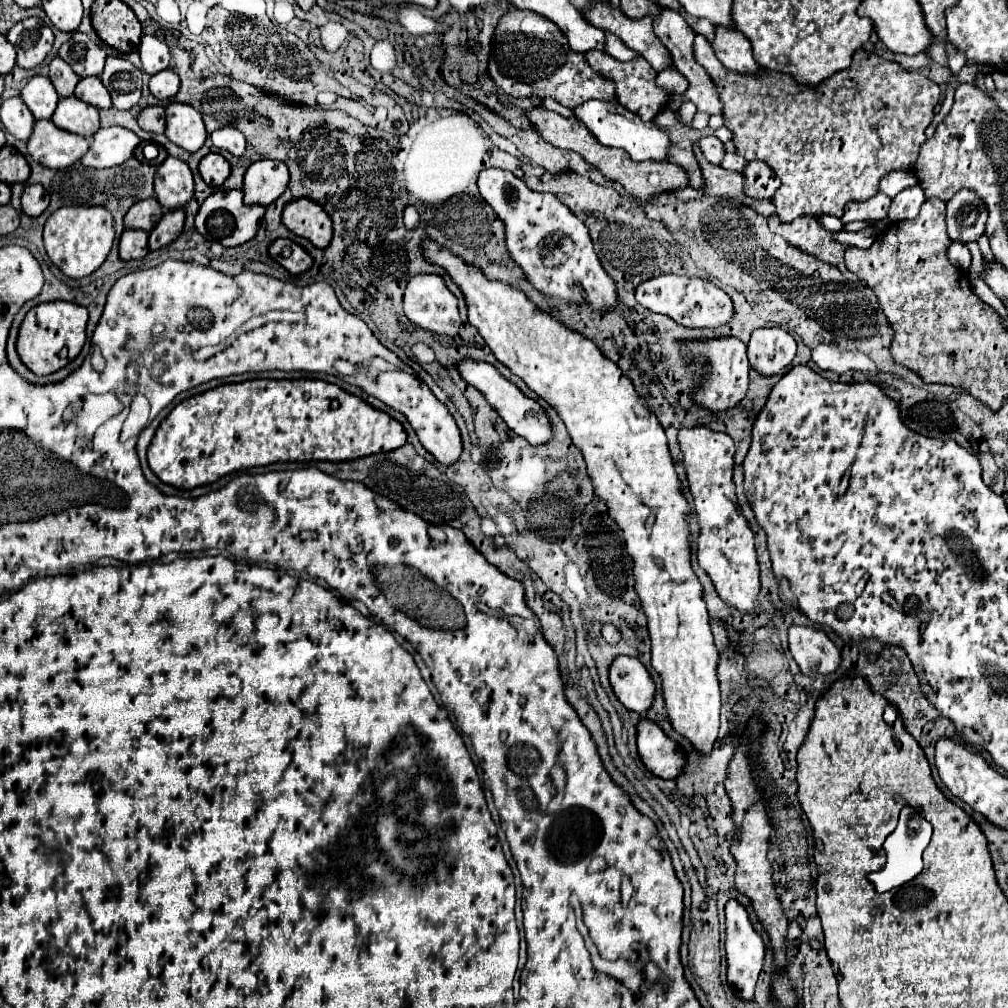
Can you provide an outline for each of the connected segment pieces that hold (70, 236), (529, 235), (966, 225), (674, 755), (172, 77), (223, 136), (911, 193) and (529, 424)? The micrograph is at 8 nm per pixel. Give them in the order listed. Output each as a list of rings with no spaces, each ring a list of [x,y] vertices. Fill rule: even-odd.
[[[96,205],[96,207],[60,207],[56,209],[46,225],[44,225],[44,247],[52,263],[72,279],[82,279],[94,273],[104,259],[108,257],[114,241],[114,225],[112,225],[112,215]]]
[[[498,167],[484,169],[478,177],[484,201],[506,225],[506,245],[530,283],[546,297],[588,301],[592,309],[612,309],[618,303],[616,283],[600,265],[586,225],[552,193],[536,193],[514,173]]]
[[[962,189],[948,201],[946,225],[952,241],[978,241],[978,237],[984,235],[986,219],[986,203],[972,189]]]
[[[640,719],[638,725],[638,755],[646,769],[662,779],[674,779],[682,773],[686,755],[664,731],[650,719]]]
[[[164,69],[162,73],[156,73],[150,77],[150,91],[158,99],[174,97],[178,87],[180,87],[180,79],[172,69]]]
[[[230,125],[222,127],[222,129],[216,129],[212,133],[212,141],[218,149],[230,151],[234,157],[240,157],[244,153],[244,147],[246,147],[244,135],[236,127],[230,127]]]
[[[914,185],[914,187],[908,187],[904,191],[900,191],[892,203],[890,203],[890,211],[888,211],[888,217],[892,221],[904,221],[904,219],[910,219],[910,217],[916,217],[918,211],[920,211],[920,205],[926,201],[924,197],[924,191],[920,185]]]
[[[462,359],[456,363],[456,369],[460,373],[460,377],[476,387],[486,399],[488,403],[496,409],[496,413],[502,417],[502,421],[514,431],[518,433],[520,437],[528,439],[532,445],[538,445],[538,443],[544,443],[546,439],[552,437],[552,427],[550,427],[550,421],[544,413],[544,409],[530,397],[526,397],[512,381],[508,381],[494,365],[486,363],[486,361],[478,361],[478,359]]]

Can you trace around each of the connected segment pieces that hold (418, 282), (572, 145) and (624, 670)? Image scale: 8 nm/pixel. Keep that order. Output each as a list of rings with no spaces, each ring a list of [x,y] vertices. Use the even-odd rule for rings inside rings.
[[[418,275],[404,291],[406,317],[432,333],[456,335],[460,327],[458,301],[440,275]]]
[[[534,107],[530,113],[526,113],[530,123],[534,125],[534,129],[542,135],[544,141],[548,141],[550,145],[558,147],[558,149],[572,149],[576,153],[580,153],[590,165],[594,165],[602,175],[606,175],[606,179],[610,181],[618,181],[624,185],[624,189],[642,199],[648,201],[654,195],[660,195],[664,191],[672,191],[678,187],[684,187],[688,183],[686,179],[686,171],[670,161],[642,161],[636,163],[630,159],[630,155],[624,149],[614,149],[614,147],[604,147],[598,143],[598,139],[594,135],[590,135],[590,131],[586,131],[586,127],[576,119],[576,117],[562,117],[554,111],[542,109],[542,107]]]
[[[626,655],[614,657],[608,669],[608,679],[614,695],[626,709],[646,715],[654,701],[654,683],[638,659]]]

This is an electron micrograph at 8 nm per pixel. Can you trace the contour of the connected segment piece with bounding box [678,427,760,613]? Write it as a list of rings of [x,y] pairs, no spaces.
[[[692,427],[678,431],[678,445],[684,453],[688,489],[694,497],[694,513],[700,527],[696,541],[698,563],[710,575],[722,601],[738,611],[752,611],[760,591],[760,571],[754,551],[754,533],[736,503],[736,489],[732,483],[734,441],[726,433],[708,427]]]

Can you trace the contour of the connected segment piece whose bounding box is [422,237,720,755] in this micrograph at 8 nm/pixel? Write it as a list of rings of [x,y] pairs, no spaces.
[[[430,237],[422,239],[422,249],[426,261],[440,265],[462,289],[468,321],[474,325],[496,359],[504,363],[512,373],[516,373],[538,397],[550,403],[568,427],[574,445],[582,451],[588,475],[594,483],[596,495],[602,497],[610,509],[610,517],[618,523],[624,533],[626,549],[634,557],[634,577],[638,597],[648,617],[648,631],[652,639],[652,667],[662,679],[662,695],[668,711],[668,719],[676,733],[684,735],[696,751],[708,755],[718,739],[720,727],[720,687],[716,677],[718,653],[714,647],[712,631],[708,625],[708,611],[702,599],[702,585],[690,565],[690,545],[688,545],[688,503],[680,491],[680,481],[674,471],[674,461],[668,453],[666,435],[656,415],[646,407],[644,399],[636,393],[628,375],[620,371],[616,363],[602,355],[594,341],[580,337],[560,321],[556,321],[548,311],[536,307],[524,291],[512,287],[504,281],[488,279],[482,269],[468,265],[464,259],[456,257],[448,249],[442,249]]]

